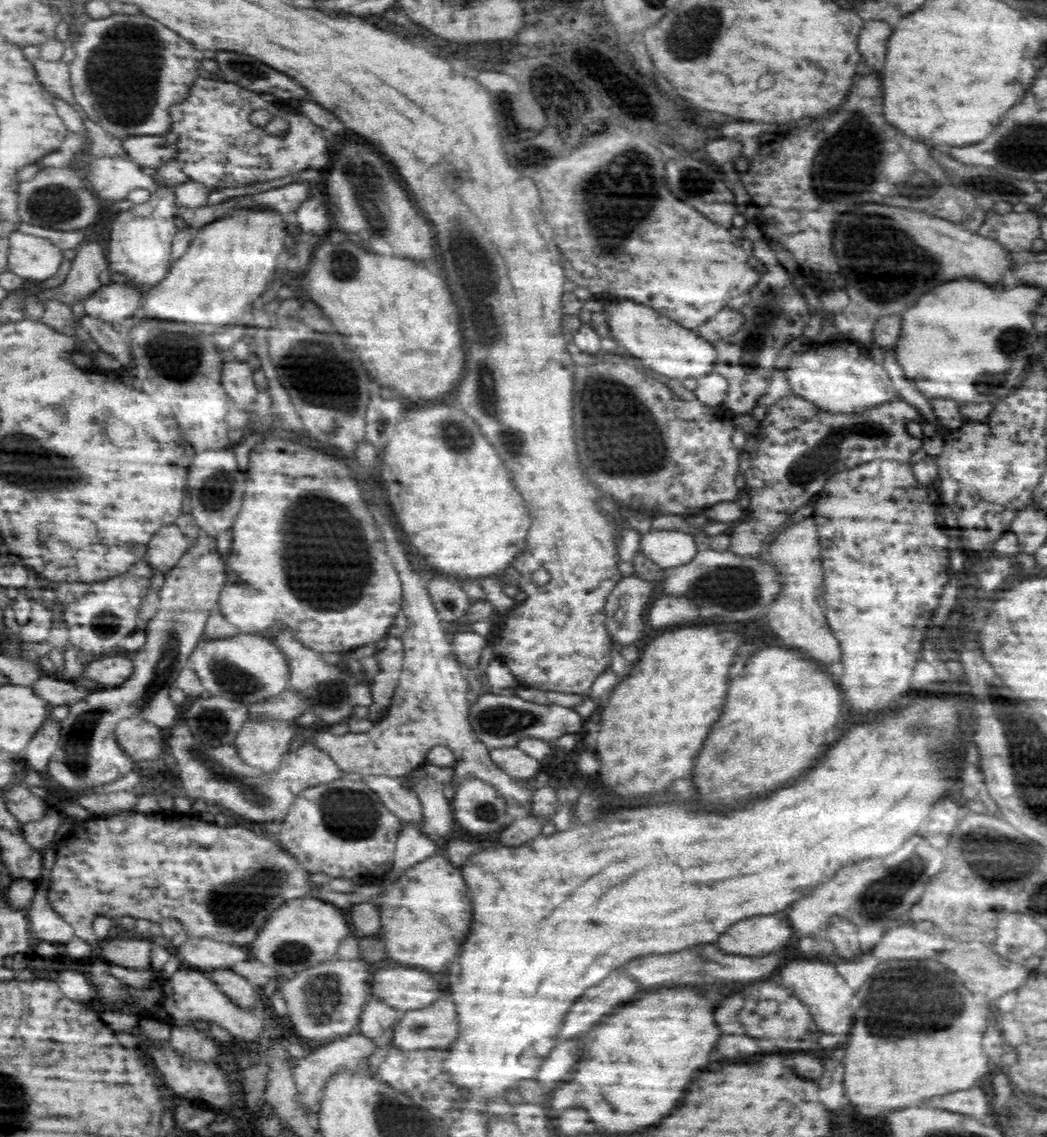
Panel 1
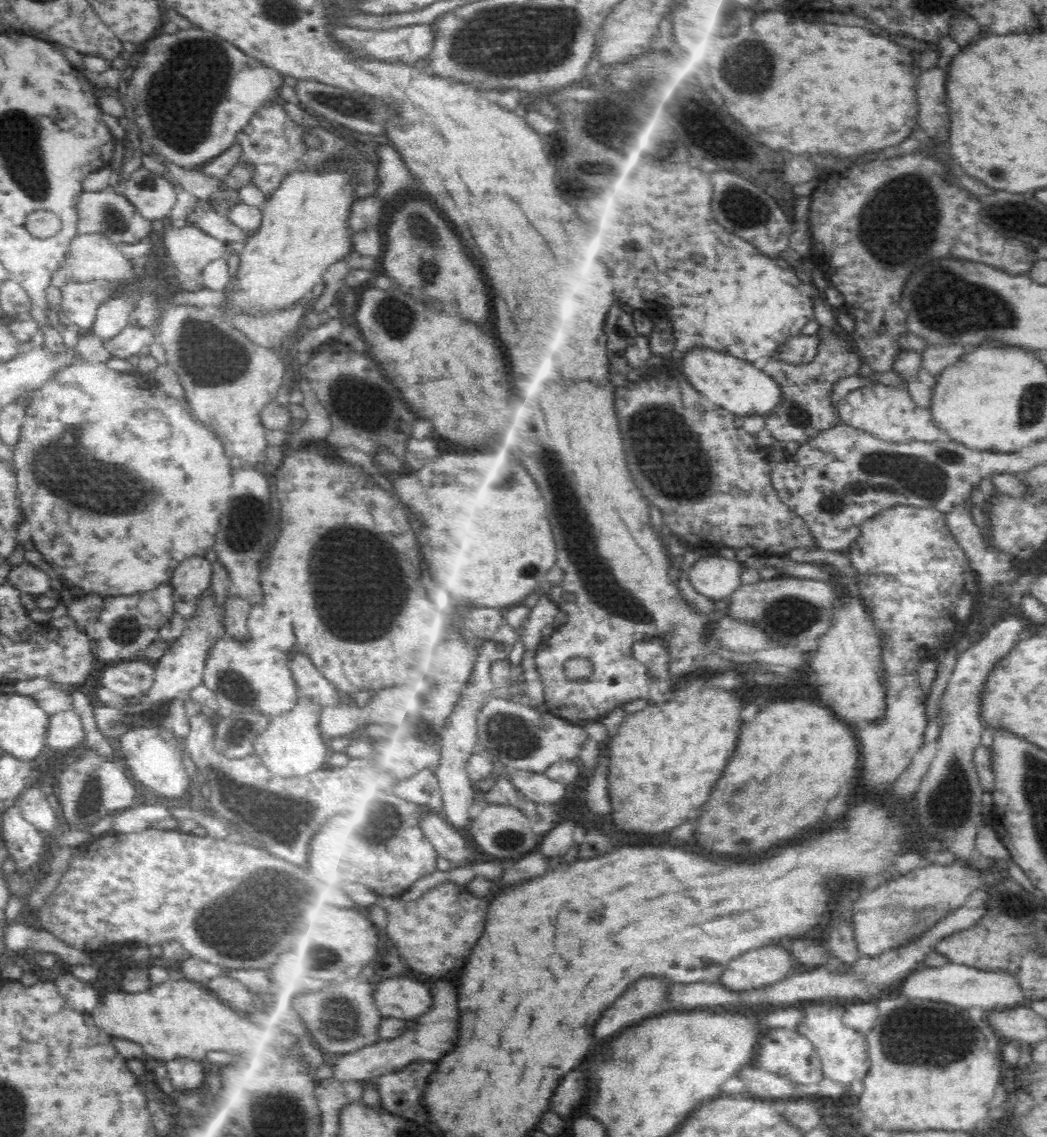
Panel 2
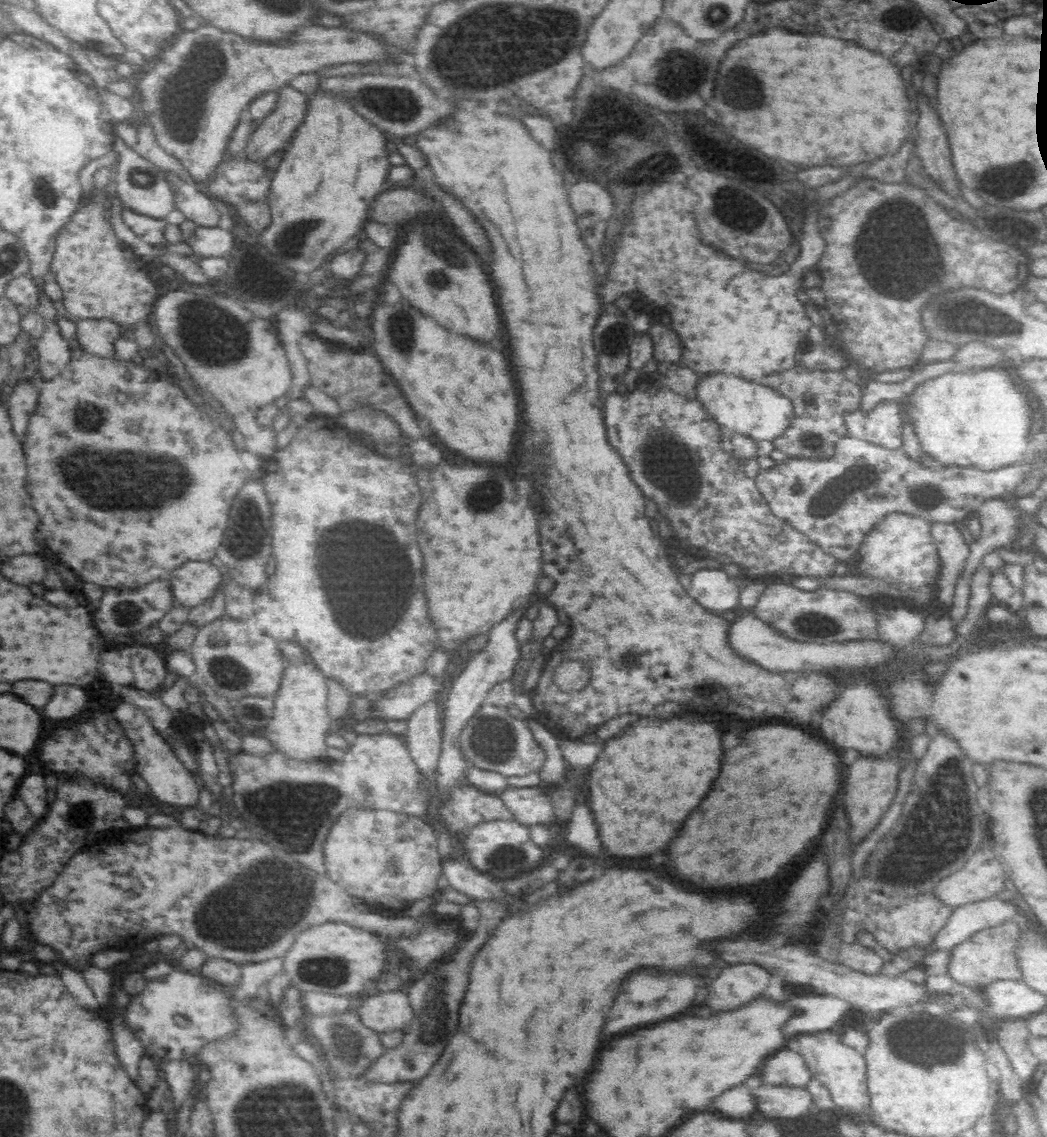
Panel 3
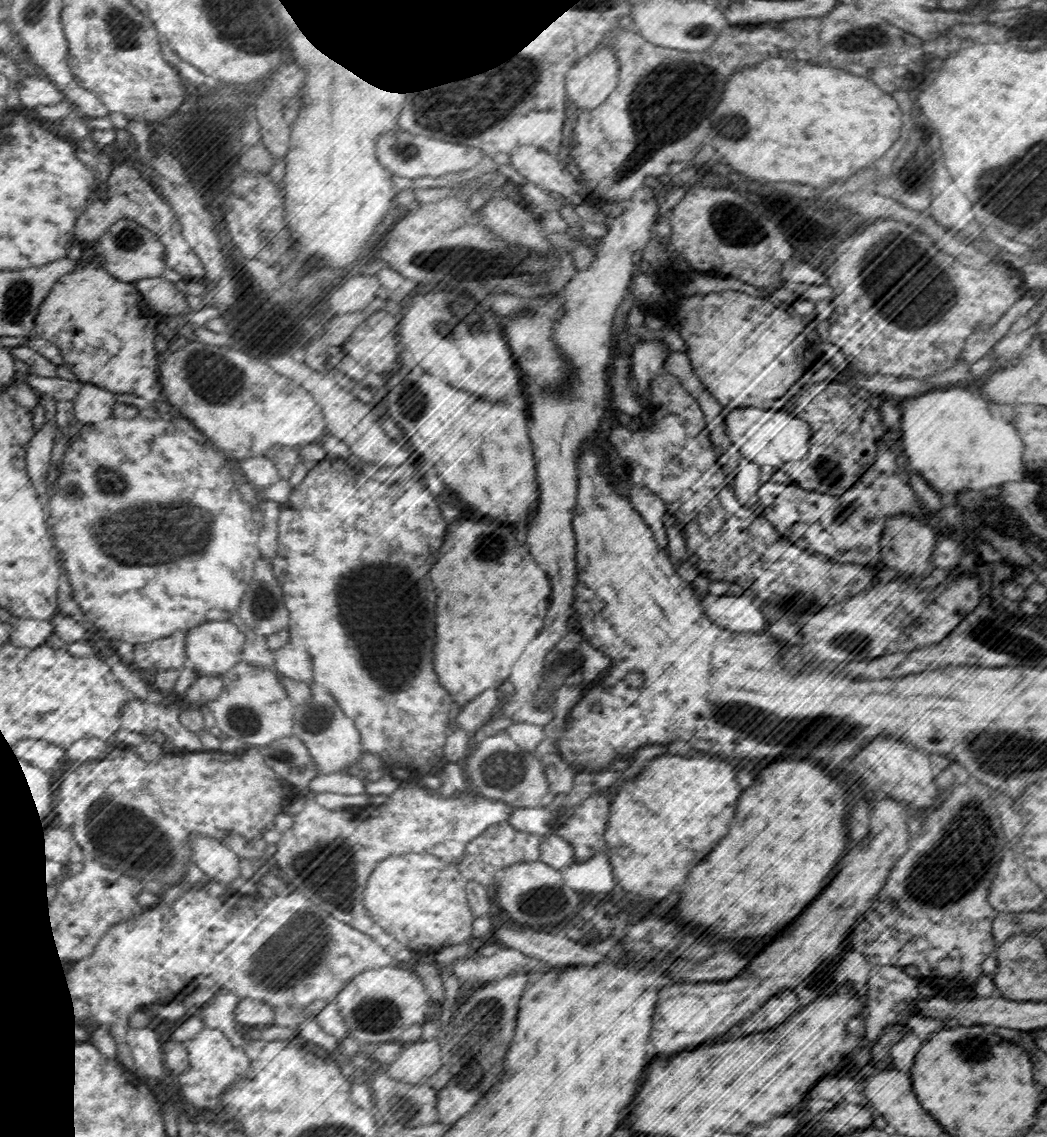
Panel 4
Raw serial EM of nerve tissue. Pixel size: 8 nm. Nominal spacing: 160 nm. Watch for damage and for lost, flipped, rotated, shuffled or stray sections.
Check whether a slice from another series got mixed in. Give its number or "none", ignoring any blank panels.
none

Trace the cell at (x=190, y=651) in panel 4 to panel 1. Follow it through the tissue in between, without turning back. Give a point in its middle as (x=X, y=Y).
(x=169, y=546)

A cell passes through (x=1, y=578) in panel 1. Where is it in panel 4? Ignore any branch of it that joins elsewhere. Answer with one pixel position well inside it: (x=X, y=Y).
(x=30, y=634)

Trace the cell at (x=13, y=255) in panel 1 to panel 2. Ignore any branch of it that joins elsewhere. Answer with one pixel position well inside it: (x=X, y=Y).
(x=92, y=256)

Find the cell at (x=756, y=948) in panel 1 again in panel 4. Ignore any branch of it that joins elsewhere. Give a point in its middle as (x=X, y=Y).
(x=777, y=1009)

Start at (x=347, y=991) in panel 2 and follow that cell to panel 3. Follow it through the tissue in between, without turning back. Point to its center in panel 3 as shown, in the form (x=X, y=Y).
(x=352, y=1049)

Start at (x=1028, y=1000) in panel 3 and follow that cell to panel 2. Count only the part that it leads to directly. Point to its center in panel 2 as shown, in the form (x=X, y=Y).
(x=993, y=992)

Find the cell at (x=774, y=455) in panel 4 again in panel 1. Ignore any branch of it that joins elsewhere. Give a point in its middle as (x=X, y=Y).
(x=670, y=350)

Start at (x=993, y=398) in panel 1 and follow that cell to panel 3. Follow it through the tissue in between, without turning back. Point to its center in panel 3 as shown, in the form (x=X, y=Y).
(x=978, y=421)

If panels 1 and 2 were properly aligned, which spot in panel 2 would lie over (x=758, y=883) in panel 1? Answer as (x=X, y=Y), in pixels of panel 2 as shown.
(x=775, y=913)

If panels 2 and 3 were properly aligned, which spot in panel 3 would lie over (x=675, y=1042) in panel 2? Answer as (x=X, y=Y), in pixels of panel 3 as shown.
(x=671, y=1051)

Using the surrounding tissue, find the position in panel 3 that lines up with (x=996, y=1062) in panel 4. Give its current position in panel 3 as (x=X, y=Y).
(x=953, y=1053)

